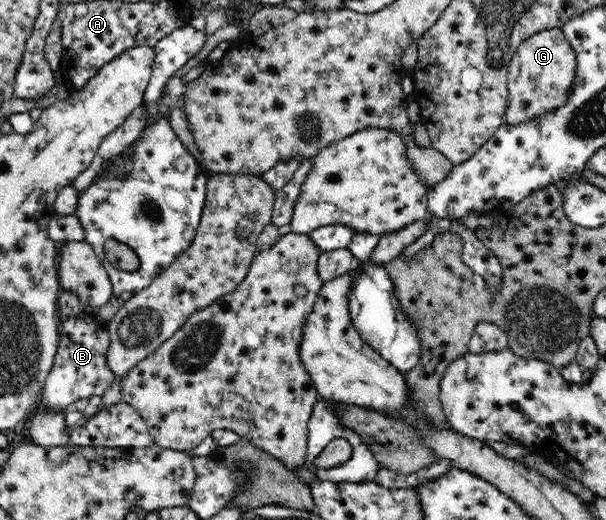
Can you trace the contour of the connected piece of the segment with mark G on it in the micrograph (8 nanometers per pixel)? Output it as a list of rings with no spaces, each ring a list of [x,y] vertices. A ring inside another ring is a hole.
[[[560,28],[540,31],[520,43],[508,65],[504,126],[518,125],[555,111],[568,101],[576,77],[576,54]]]

